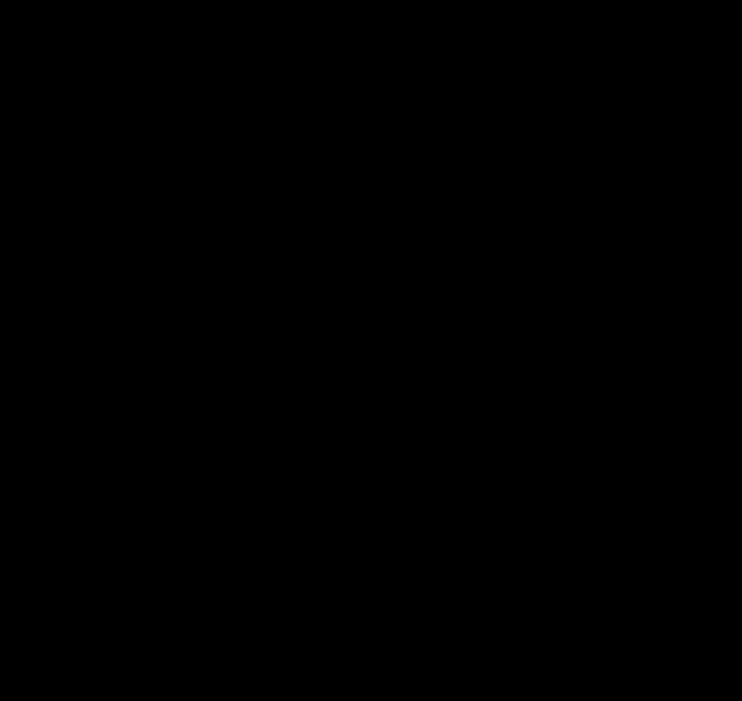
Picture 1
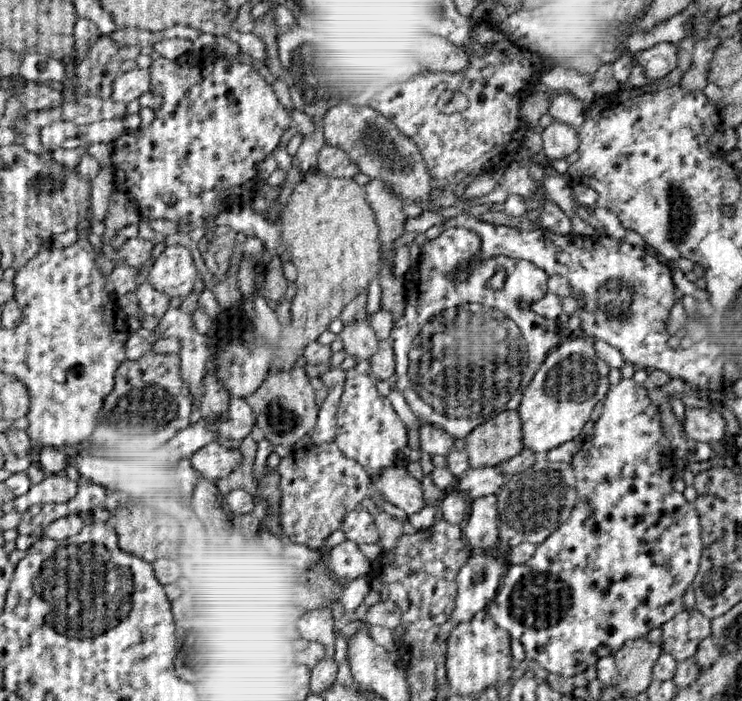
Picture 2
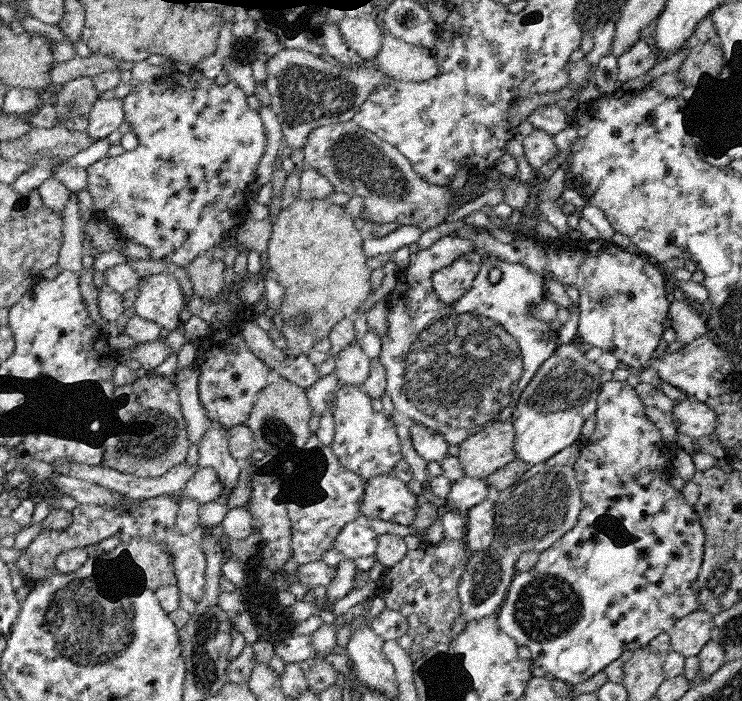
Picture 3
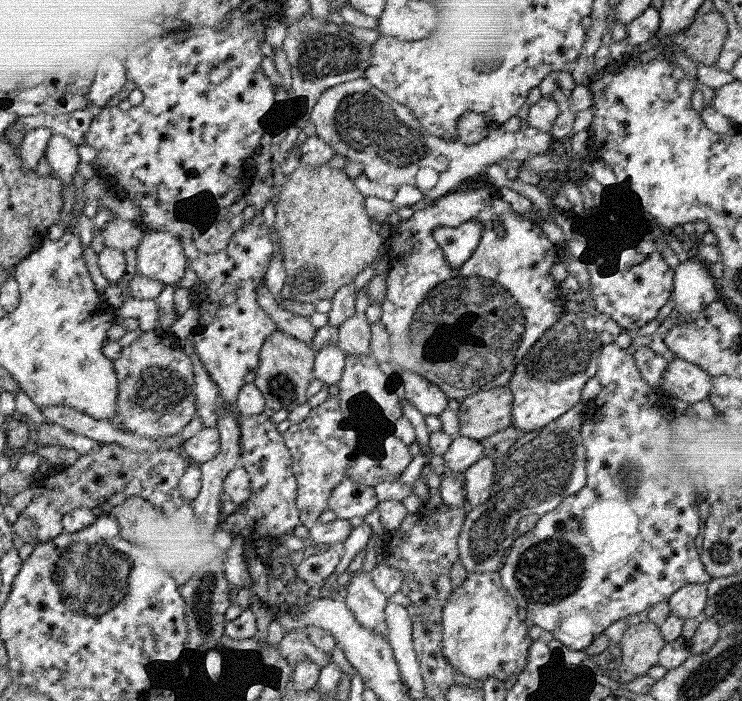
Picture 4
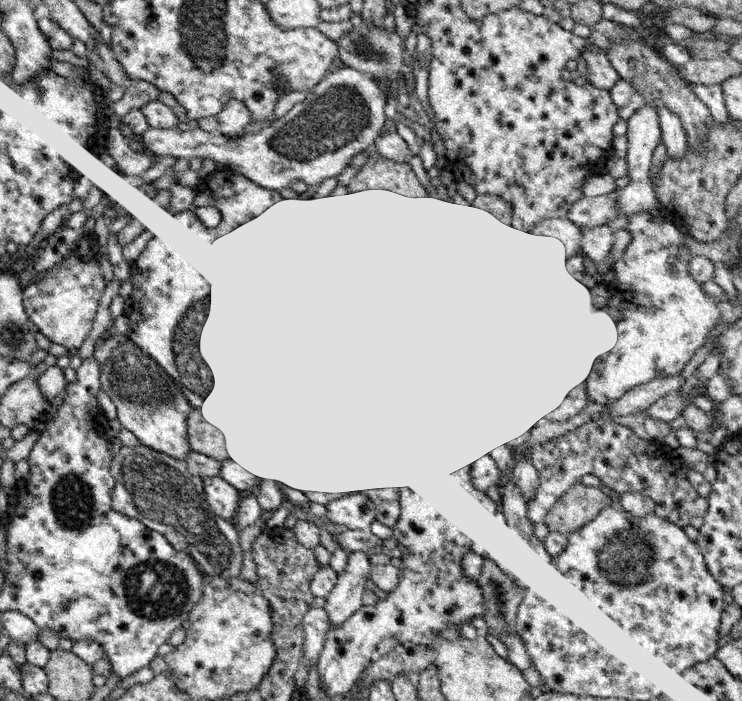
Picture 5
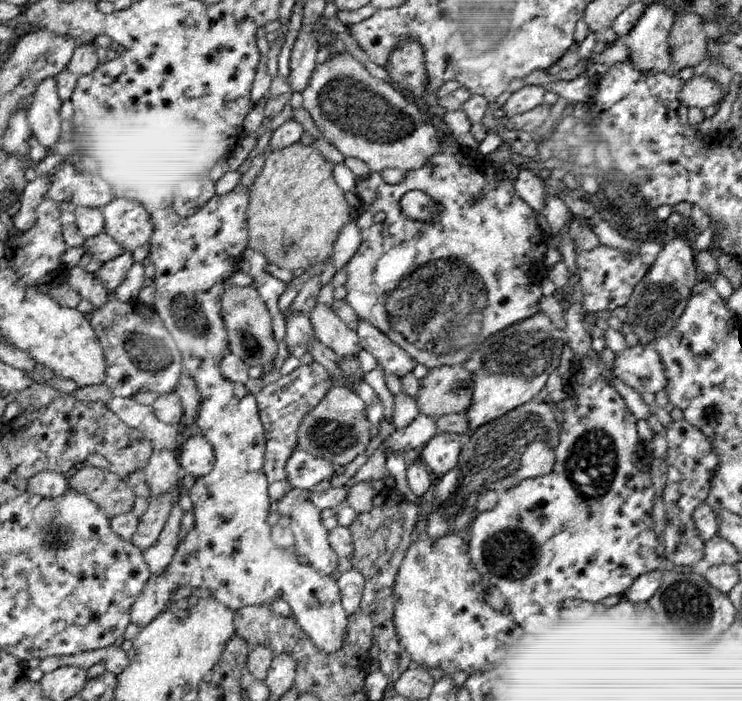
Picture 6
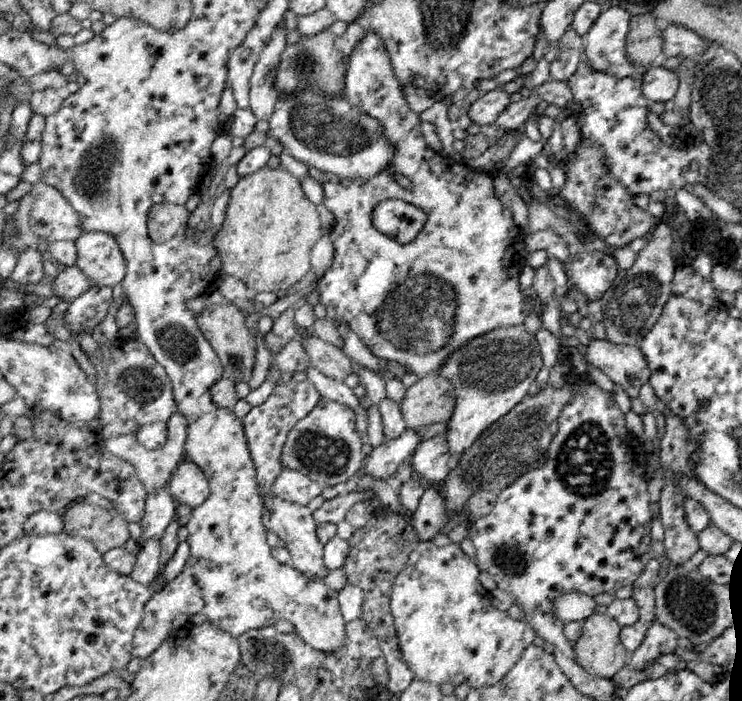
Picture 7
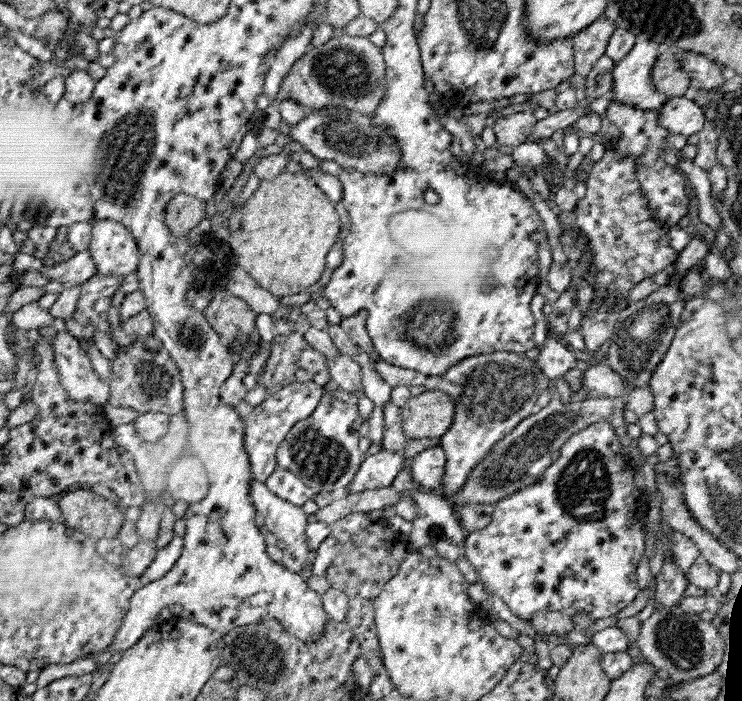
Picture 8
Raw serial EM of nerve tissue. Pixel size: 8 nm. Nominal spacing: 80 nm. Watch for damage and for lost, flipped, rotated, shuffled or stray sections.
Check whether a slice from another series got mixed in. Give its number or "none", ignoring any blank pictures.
none

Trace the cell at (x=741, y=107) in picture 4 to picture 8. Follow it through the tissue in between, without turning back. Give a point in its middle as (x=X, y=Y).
(x=683, y=117)

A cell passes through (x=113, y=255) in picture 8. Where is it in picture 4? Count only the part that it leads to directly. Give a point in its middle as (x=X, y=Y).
(x=160, y=256)

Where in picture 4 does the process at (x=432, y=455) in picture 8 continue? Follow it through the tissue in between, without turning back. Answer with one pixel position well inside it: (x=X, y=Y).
(x=479, y=478)

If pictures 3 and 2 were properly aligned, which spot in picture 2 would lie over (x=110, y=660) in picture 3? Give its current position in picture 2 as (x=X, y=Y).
(x=101, y=631)

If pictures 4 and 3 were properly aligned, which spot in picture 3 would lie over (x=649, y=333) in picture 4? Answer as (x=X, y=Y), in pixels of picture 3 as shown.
(x=645, y=369)

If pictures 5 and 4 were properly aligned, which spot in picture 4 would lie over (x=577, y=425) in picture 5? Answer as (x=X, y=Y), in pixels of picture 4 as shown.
(x=137, y=444)

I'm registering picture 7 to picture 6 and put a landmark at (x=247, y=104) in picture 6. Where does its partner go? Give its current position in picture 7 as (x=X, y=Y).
(x=215, y=127)

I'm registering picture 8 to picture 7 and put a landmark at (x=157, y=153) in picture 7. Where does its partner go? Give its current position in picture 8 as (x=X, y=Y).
(x=182, y=144)

